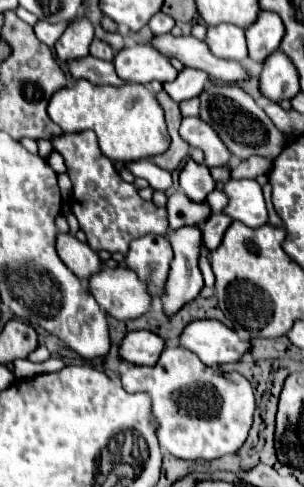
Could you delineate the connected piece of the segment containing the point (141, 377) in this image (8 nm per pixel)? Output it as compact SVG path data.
M185 348L163 350L157 364L151 366L131 366L121 374L123 388L127 392L149 392L153 398L153 414L159 420L159 444L173 456L183 460L215 460L241 448L253 422L255 396L247 378L239 378L235 372L221 372L219 368L205 366L193 352Z

